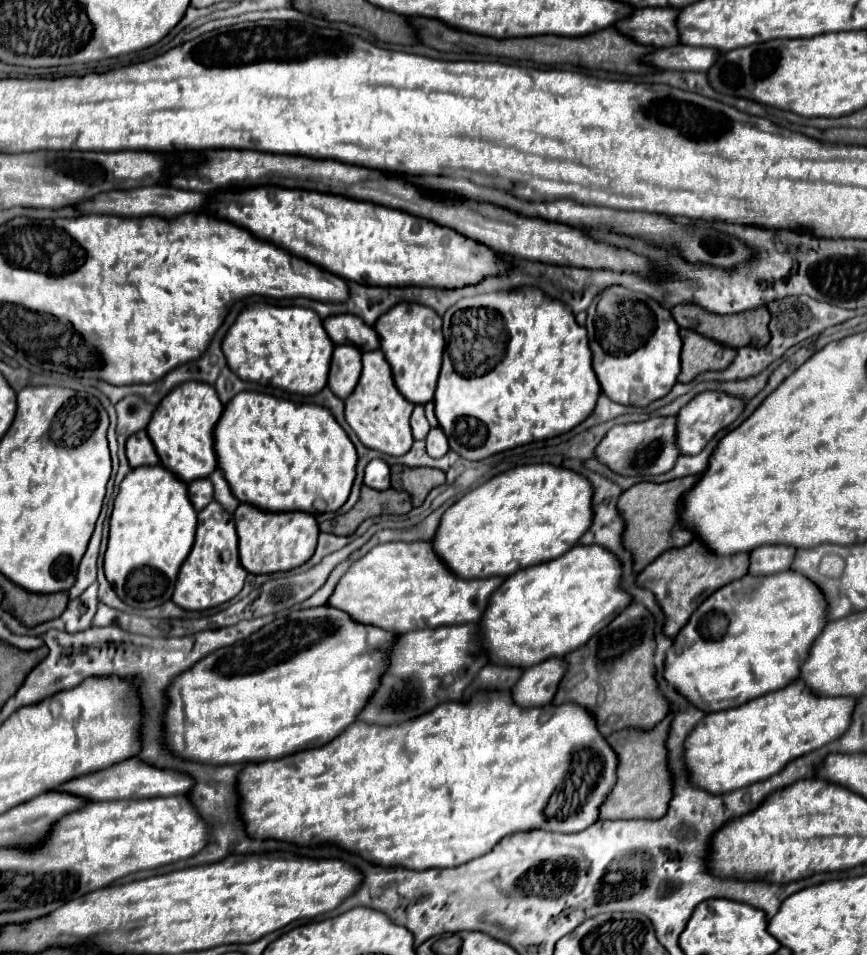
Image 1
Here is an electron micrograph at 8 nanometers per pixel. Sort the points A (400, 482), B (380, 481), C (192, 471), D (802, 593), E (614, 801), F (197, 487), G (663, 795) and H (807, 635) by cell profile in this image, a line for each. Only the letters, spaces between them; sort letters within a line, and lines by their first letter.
A
B
C
D H
E G
F

